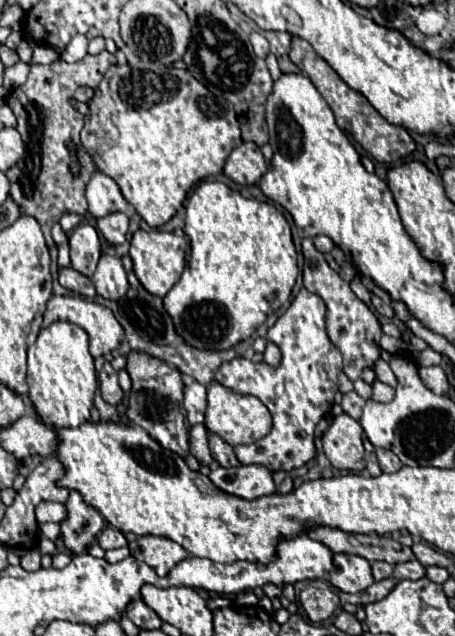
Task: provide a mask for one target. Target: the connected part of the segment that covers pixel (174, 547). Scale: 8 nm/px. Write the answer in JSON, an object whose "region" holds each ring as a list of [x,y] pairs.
{"region":[[[141,536],[135,542],[129,542],[131,556],[151,566],[157,576],[169,574],[169,570],[187,558],[187,550],[177,542],[161,536]]]}

